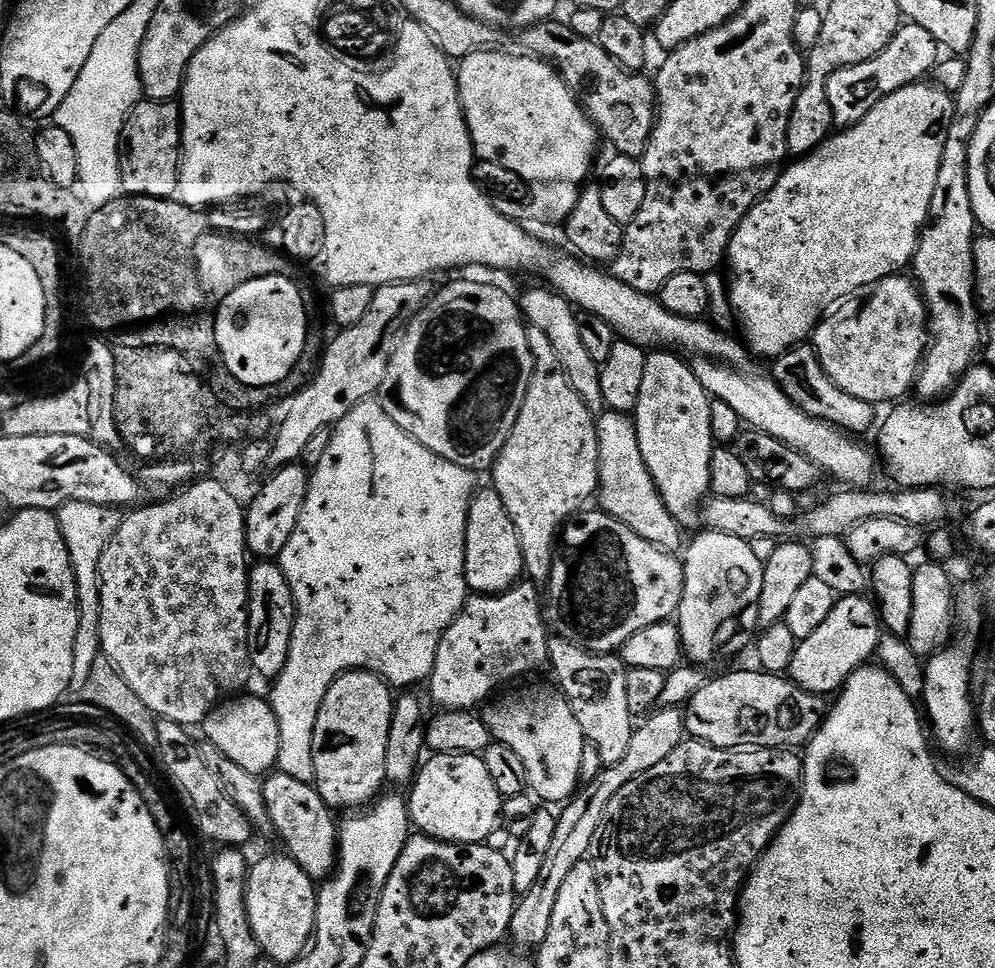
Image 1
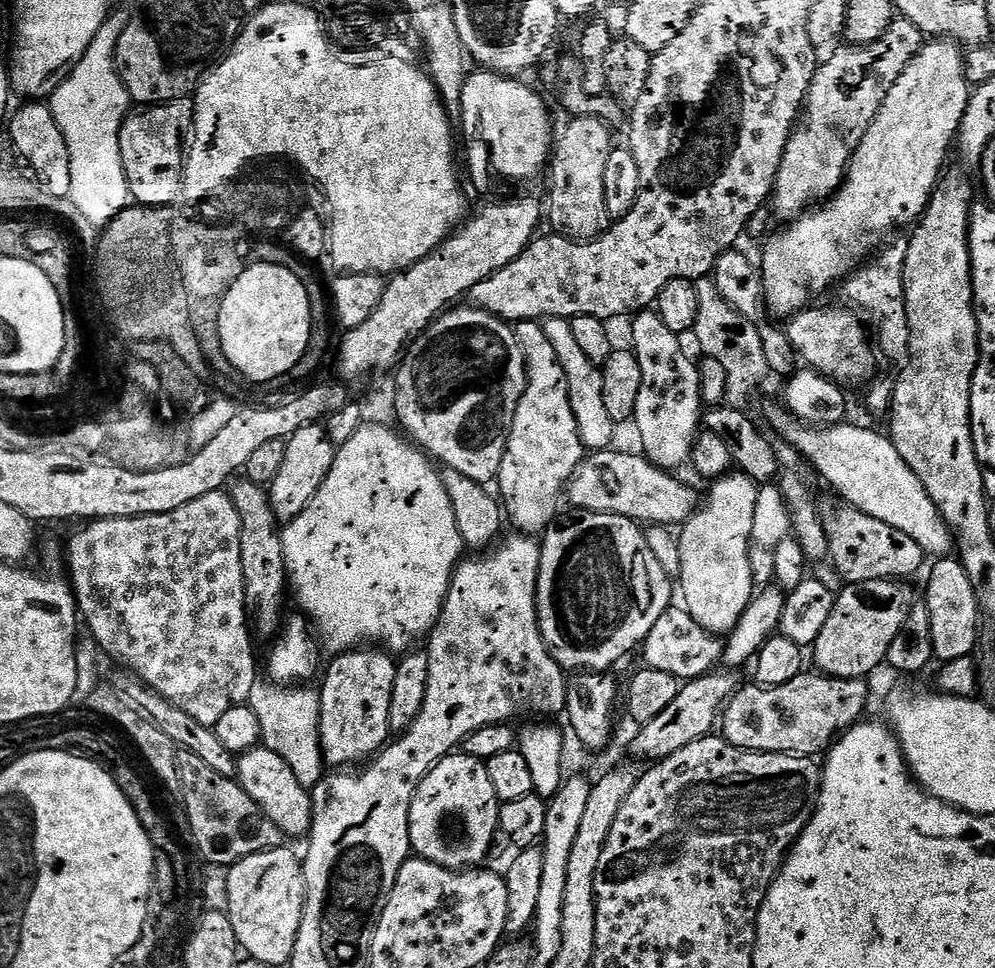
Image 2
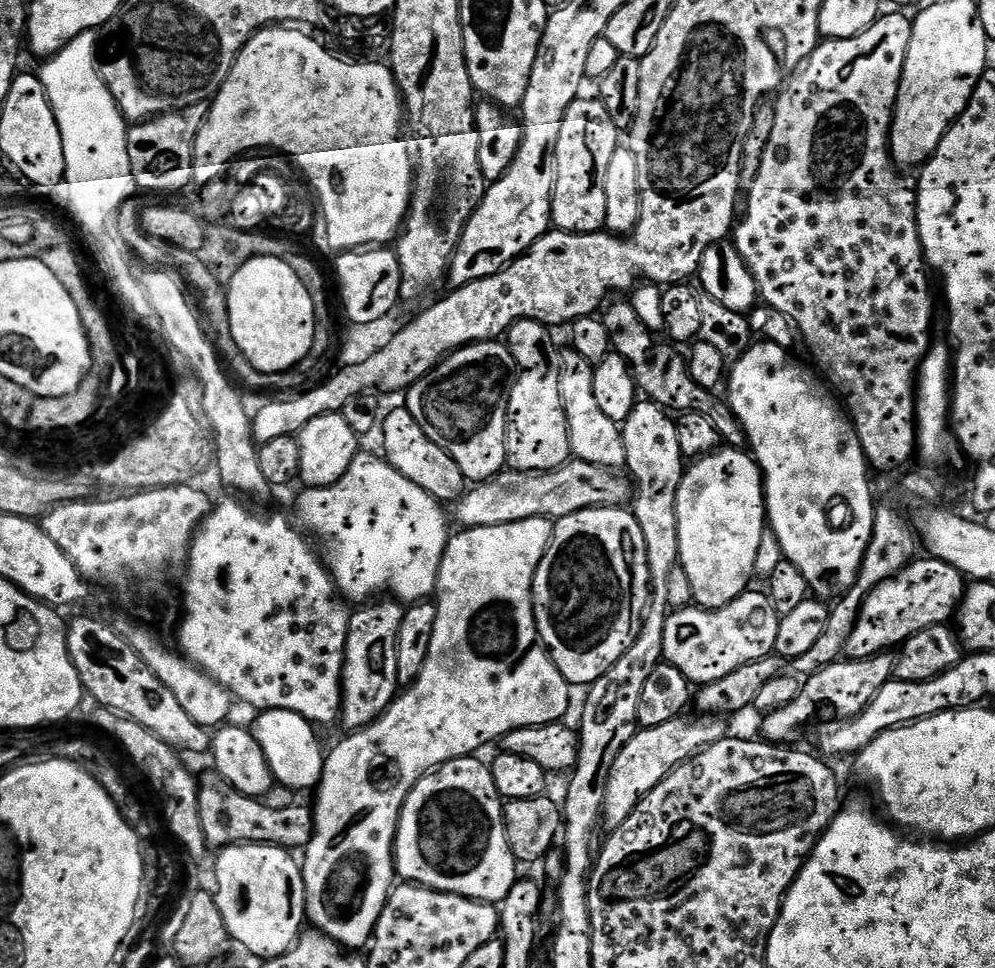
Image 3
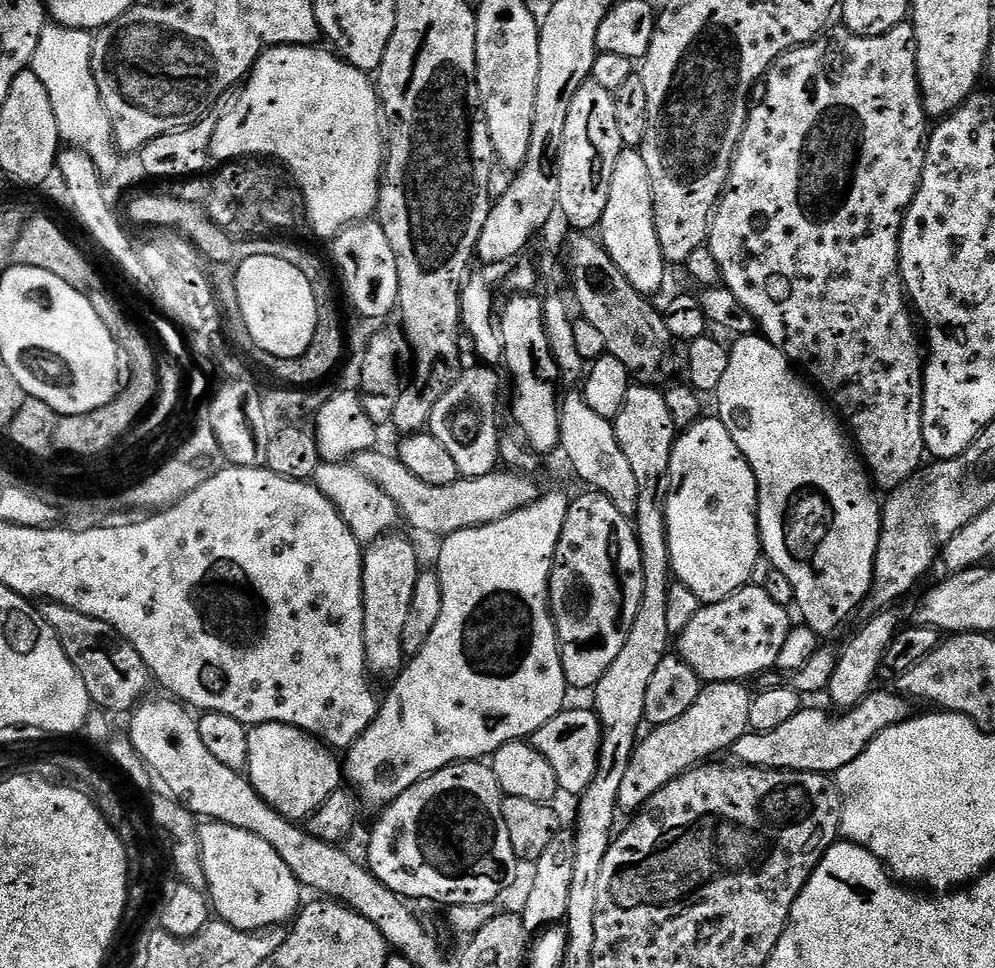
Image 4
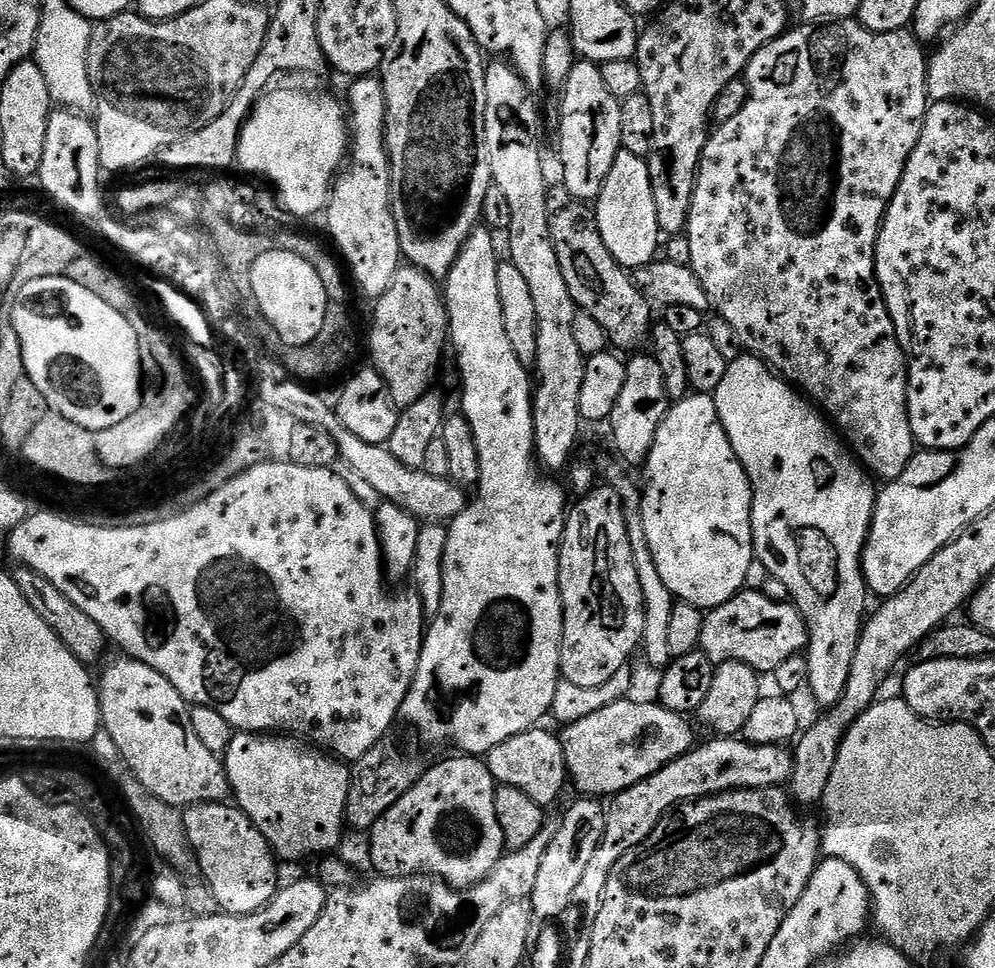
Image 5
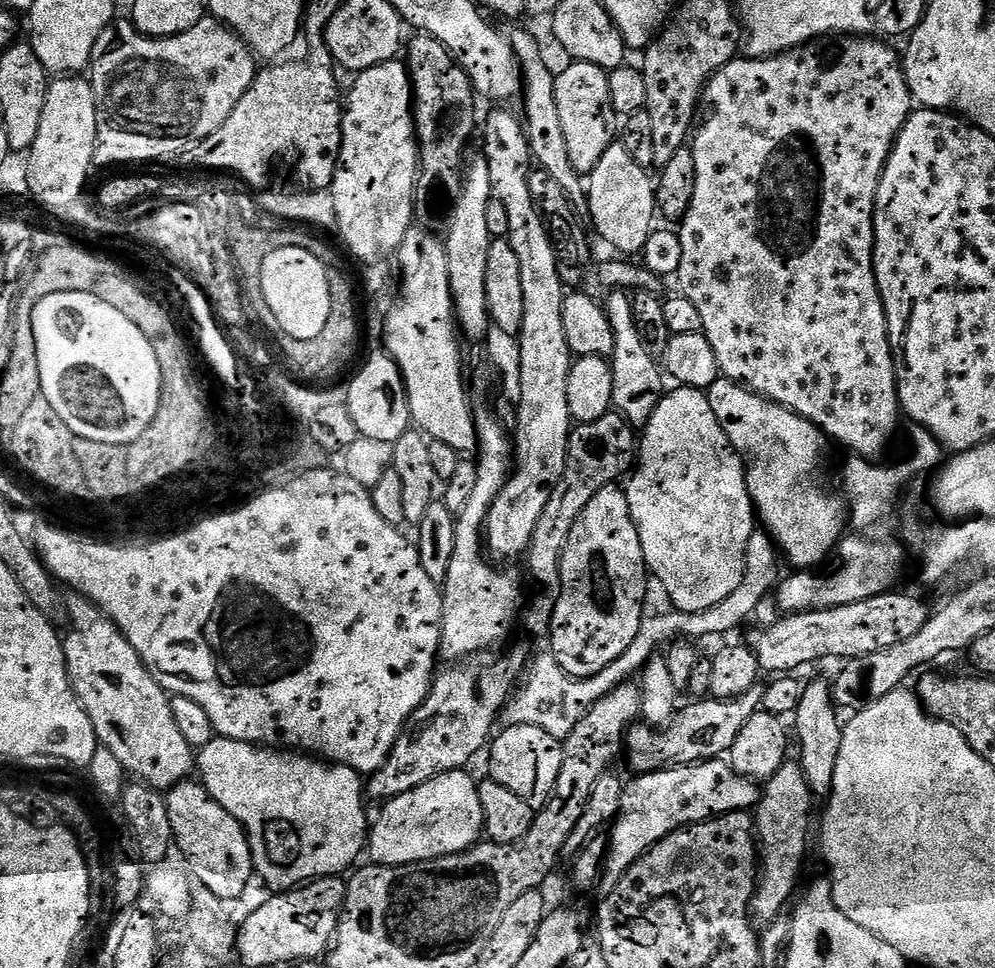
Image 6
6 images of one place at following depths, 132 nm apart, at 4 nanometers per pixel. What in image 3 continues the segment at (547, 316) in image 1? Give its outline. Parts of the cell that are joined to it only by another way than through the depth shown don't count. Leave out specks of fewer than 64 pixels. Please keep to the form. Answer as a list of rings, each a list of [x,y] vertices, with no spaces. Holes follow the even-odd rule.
[[[565,351],[562,356],[560,377],[562,406],[566,410],[572,456],[594,466],[613,470],[623,469],[626,465],[626,450],[620,437],[621,425],[610,422],[610,417],[603,410],[598,410],[598,402],[594,399],[594,365],[577,352]]]

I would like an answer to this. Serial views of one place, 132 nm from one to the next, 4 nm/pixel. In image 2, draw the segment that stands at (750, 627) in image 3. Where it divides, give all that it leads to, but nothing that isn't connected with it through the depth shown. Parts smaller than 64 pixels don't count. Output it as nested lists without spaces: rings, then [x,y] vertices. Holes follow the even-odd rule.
[[[669,606],[662,618],[654,622],[654,630],[650,630],[644,639],[643,663],[654,670],[662,670],[665,674],[674,674],[681,682],[687,682],[711,673],[721,663],[724,647],[725,641],[719,635],[698,626],[698,622],[694,622],[692,615],[683,607]]]

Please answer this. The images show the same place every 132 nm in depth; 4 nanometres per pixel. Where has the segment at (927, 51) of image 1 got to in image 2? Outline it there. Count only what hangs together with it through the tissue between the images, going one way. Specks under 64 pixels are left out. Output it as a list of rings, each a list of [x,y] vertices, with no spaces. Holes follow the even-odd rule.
[[[896,18],[882,38],[876,42],[870,42],[869,45],[860,47],[837,47],[831,53],[833,56],[825,64],[823,61],[817,67],[812,84],[808,88],[808,98],[802,109],[802,119],[788,139],[788,145],[782,154],[782,166],[776,175],[776,187],[773,188],[770,197],[771,207],[776,207],[778,215],[788,216],[787,218],[795,217],[797,214],[827,201],[843,184],[844,177],[848,174],[848,164],[852,160],[852,155],[858,150],[866,130],[870,130],[870,122],[874,122],[874,118],[880,113],[880,107],[884,105],[884,99],[890,86],[894,86],[894,82],[898,82],[902,70],[906,70],[906,66],[910,66],[910,62],[920,53],[920,49],[924,47],[925,43],[924,33],[918,30],[918,26],[914,26],[914,22]]]

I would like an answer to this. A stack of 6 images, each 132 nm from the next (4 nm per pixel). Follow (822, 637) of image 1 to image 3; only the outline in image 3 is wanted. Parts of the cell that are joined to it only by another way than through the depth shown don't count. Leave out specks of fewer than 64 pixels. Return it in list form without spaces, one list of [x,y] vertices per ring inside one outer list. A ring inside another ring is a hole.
[[[917,558],[898,573],[895,579],[882,581],[873,592],[865,598],[865,602],[857,614],[857,622],[850,631],[849,640],[844,651],[849,660],[865,660],[880,652],[887,652],[909,640],[914,634],[926,630],[930,626],[948,624],[957,615],[960,604],[964,600],[966,578],[954,566],[935,558]]]

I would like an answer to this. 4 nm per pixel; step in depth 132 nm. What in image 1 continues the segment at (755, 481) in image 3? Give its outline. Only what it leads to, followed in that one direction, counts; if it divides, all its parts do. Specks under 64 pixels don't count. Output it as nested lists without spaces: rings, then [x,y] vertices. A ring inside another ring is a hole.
[[[711,530],[701,531],[701,536],[687,548],[682,556],[684,565],[684,593],[678,613],[680,640],[684,643],[684,656],[693,665],[707,666],[719,660],[728,660],[736,656],[744,647],[753,643],[758,632],[757,608],[759,594],[762,593],[762,580],[765,561],[756,557],[751,543],[742,538],[730,538]]]

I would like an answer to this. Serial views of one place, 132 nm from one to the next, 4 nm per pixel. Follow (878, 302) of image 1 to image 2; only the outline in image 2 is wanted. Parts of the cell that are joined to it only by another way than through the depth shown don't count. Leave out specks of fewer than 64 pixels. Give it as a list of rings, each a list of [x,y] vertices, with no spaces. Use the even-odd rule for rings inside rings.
[[[809,306],[787,321],[786,333],[797,357],[812,371],[836,381],[841,386],[860,383],[863,385],[871,381],[877,375],[876,364],[872,361],[871,350],[868,349],[868,332],[860,325],[861,317],[844,306],[816,307]]]

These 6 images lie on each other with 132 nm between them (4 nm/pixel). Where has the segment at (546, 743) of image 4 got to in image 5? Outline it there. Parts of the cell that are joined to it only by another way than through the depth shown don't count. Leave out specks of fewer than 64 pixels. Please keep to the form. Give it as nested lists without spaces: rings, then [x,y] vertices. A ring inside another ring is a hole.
[[[625,698],[610,706],[602,706],[602,710],[594,710],[594,714],[587,718],[578,718],[578,722],[559,729],[568,778],[571,787],[576,787],[581,797],[611,798],[625,792],[679,756],[691,752],[697,743],[693,721],[688,716],[666,710],[659,702],[643,704],[632,699]]]

